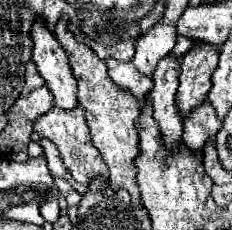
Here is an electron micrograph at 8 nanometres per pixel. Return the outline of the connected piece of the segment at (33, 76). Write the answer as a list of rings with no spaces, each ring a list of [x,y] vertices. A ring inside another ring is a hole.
[[[28,61],[28,65],[26,65],[26,83],[24,83],[24,89],[22,89],[20,95],[24,97],[24,95],[28,95],[30,91],[34,91],[34,89],[38,89],[42,85],[44,85],[44,79],[42,79],[42,75],[38,75],[36,63]]]

